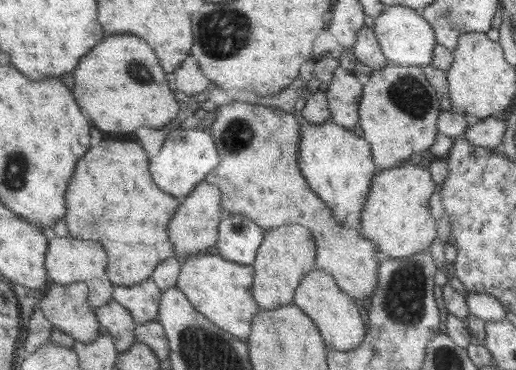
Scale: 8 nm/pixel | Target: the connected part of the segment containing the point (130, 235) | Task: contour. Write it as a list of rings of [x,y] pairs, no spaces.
[[[105,140],[101,146],[91,148],[89,156],[77,166],[77,176],[73,178],[73,184],[69,188],[69,216],[66,221],[70,232],[75,238],[93,238],[105,245],[110,256],[108,273],[116,285],[133,287],[143,284],[153,278],[161,263],[177,254],[169,227],[182,202],[156,183],[151,170],[151,159],[138,140]]]

